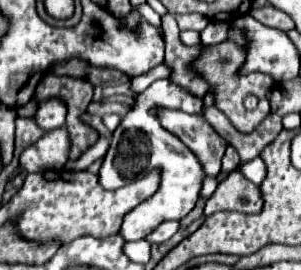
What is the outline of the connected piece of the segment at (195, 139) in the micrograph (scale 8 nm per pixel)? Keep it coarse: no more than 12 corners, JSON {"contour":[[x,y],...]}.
{"contour":[[161,109],[159,119],[219,175],[227,149],[203,117]]}

